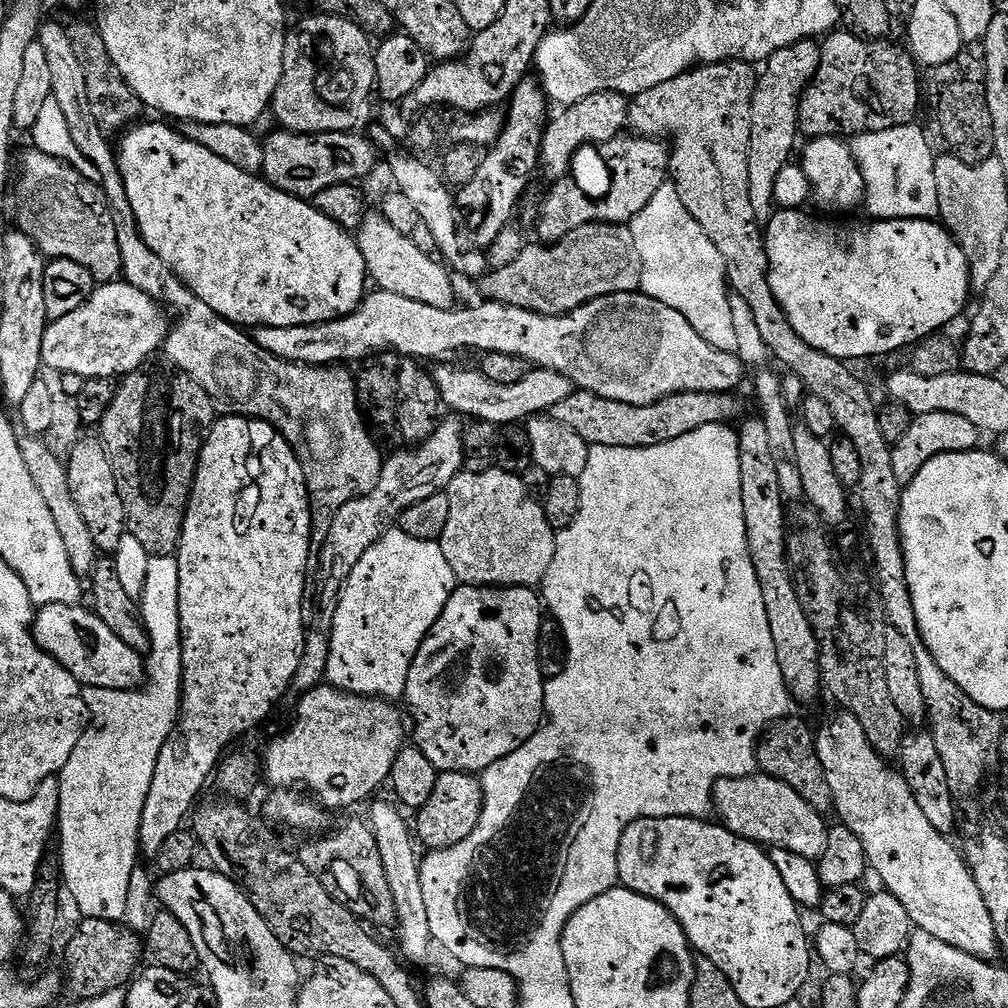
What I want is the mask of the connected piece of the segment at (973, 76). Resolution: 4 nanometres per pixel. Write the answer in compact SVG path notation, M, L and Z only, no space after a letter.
M961 54L942 66L931 69L926 80L926 92L936 103L936 120L948 143L947 151L967 164L981 164L996 155L994 118L990 118L990 102L986 102L986 70L979 55Z

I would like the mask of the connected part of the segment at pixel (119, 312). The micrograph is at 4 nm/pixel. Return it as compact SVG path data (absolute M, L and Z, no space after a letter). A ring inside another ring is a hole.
M104 282L97 287L96 291L92 293L92 297L86 301L82 306L78 306L78 310L74 310L74 314L66 314L66 318L58 318L51 321L46 330L46 334L42 338L42 364L45 369L53 368L56 374L69 372L70 374L80 374L89 380L94 378L106 378L112 380L113 378L123 378L129 372L133 372L136 368L142 367L153 359L155 352L159 353L164 347L164 340L168 337L168 329L170 327L170 320L164 317L165 309L161 307L157 301L152 297L147 296L141 288L136 288L134 285L127 282Z

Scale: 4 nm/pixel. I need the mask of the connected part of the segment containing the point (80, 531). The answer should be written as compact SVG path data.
M33 434L20 436L19 450L22 452L22 462L26 462L26 470L30 478L34 478L34 486L38 486L38 494L50 506L50 514L54 517L54 526L58 526L58 534L66 546L66 554L70 554L70 566L74 566L74 574L81 582L91 581L92 572L98 561L98 549L90 530L86 526L82 514L78 511L78 502L74 502L74 494L70 494L68 469L62 456L52 452L46 440Z

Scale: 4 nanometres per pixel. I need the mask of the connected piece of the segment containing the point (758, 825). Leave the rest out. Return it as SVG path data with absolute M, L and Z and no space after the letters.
M753 774L719 780L712 787L712 807L715 815L721 816L723 827L755 844L784 848L812 861L819 860L826 850L829 825L824 824L825 817L798 790L790 790L786 782L773 776Z

